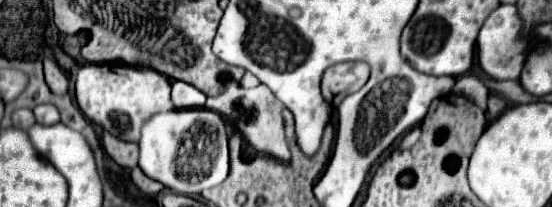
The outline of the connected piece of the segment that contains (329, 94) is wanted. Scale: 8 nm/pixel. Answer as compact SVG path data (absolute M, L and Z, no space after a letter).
M342 62L334 64L324 72L322 96L328 104L338 106L348 94L360 90L370 76L370 66L366 62Z

